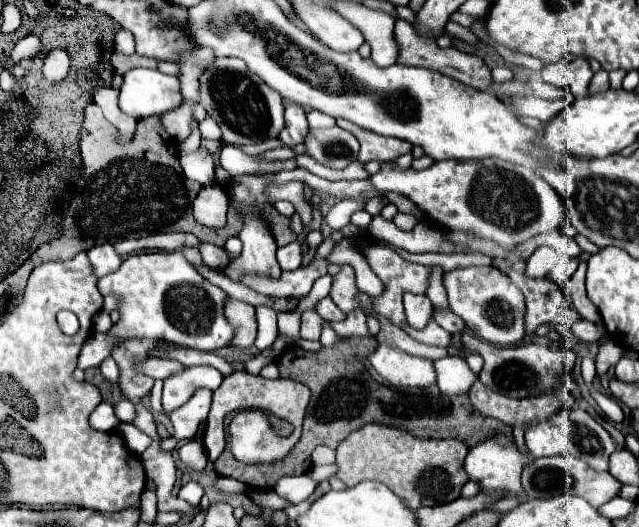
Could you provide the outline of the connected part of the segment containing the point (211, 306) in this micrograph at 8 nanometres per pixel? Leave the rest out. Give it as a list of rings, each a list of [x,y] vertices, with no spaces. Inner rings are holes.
[[[179,251],[129,255],[117,271],[101,277],[97,287],[103,297],[115,295],[119,299],[120,319],[108,333],[91,333],[83,343],[79,357],[83,369],[99,367],[117,345],[129,339],[149,337],[197,351],[215,351],[229,345],[233,337],[233,327],[223,315],[227,295],[203,279]]]

